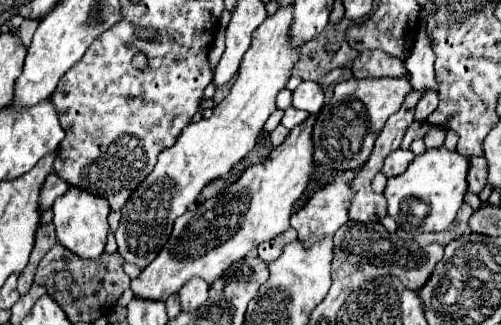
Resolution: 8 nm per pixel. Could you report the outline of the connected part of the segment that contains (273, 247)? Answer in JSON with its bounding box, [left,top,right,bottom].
[259,228,297,264]

